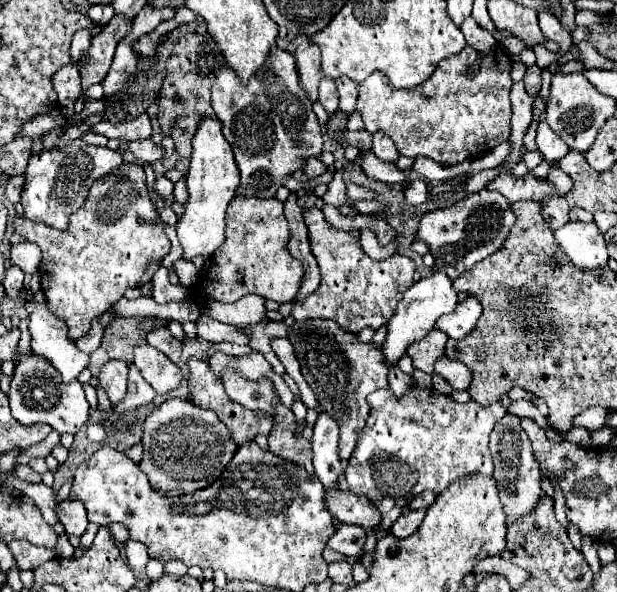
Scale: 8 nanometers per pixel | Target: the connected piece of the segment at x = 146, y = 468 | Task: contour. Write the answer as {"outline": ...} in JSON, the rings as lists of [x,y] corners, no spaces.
{"outline":[[[173,398],[157,406],[143,422],[141,444],[143,444],[143,458],[139,462],[139,468],[147,474],[153,490],[163,496],[181,496],[207,488],[221,476],[223,468],[229,464],[229,460],[237,450],[237,444],[233,442],[227,426],[215,416],[215,412],[207,408],[197,408],[197,404],[193,404],[187,398]]]}

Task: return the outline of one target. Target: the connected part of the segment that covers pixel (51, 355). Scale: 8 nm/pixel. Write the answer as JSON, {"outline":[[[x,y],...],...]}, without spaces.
{"outline":[[[35,306],[29,316],[29,334],[31,334],[31,352],[53,364],[63,382],[75,380],[91,362],[91,354],[85,354],[77,348],[67,336],[67,328],[57,320],[45,306]]]}

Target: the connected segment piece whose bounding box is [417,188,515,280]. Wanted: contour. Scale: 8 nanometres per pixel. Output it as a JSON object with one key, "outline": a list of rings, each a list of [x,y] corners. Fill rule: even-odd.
{"outline":[[[485,188],[447,210],[435,210],[425,214],[421,218],[417,238],[431,246],[435,268],[439,272],[445,272],[451,280],[455,280],[457,276],[473,268],[477,262],[497,252],[503,246],[505,238],[509,236],[513,224],[515,220],[509,202],[499,192],[491,192]]]}

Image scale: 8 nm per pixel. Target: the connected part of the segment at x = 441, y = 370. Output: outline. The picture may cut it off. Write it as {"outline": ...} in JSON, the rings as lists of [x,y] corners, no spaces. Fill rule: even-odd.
{"outline":[[[443,356],[435,362],[435,372],[441,378],[445,378],[455,390],[467,390],[469,384],[471,384],[469,368],[459,360],[451,360],[451,358]]]}

